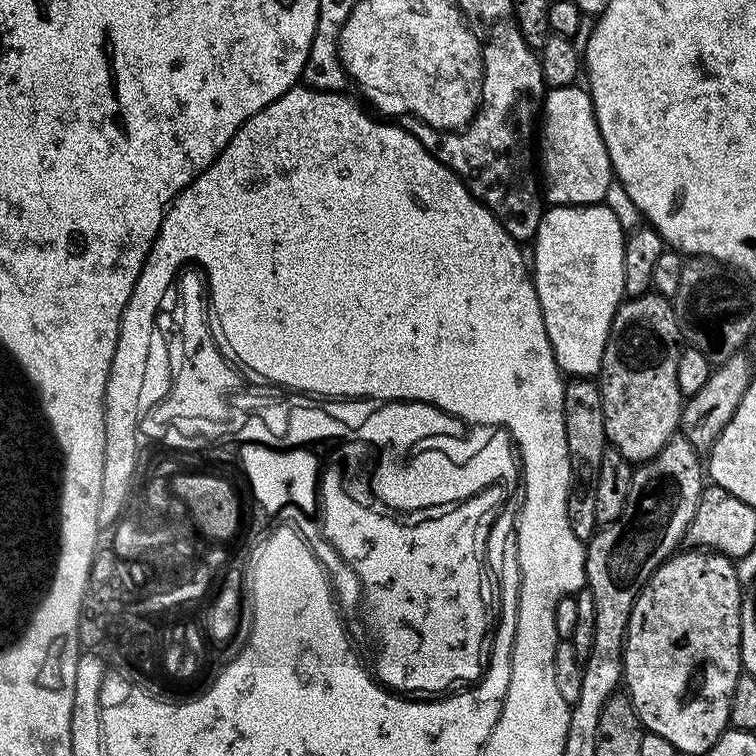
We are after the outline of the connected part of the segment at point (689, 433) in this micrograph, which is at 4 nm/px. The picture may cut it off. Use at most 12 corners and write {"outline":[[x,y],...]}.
{"outline":[[743,351],[687,397],[679,431],[707,453],[754,378]]}

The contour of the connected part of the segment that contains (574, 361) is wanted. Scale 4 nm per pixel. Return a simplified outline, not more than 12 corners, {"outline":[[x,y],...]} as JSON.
{"outline":[[604,202],[549,207],[530,275],[557,369],[592,378],[624,295]]}

